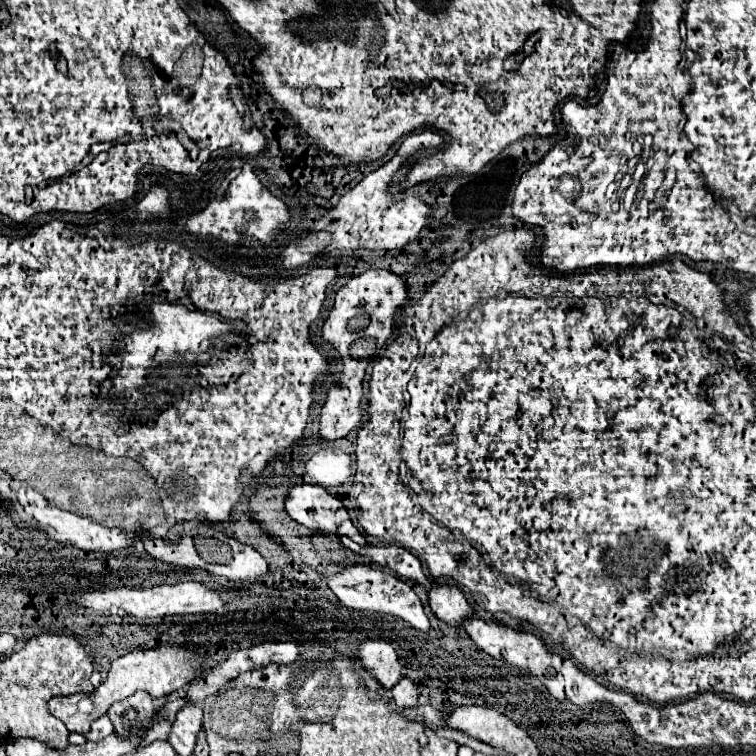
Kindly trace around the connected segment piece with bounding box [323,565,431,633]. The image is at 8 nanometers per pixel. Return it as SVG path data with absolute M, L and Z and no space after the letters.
M355 565L349 567L347 571L339 573L339 575L331 575L331 577L323 577L323 581L333 589L333 593L337 595L337 599L353 609L353 611L373 611L373 613L387 613L387 615L395 615L399 619L403 619L405 623L409 623L413 629L417 631L429 631L429 619L423 611L423 605L419 601L419 597L415 595L415 591L411 589L411 585L407 585L407 581L399 579L397 575L383 571L383 569L369 569L365 565Z

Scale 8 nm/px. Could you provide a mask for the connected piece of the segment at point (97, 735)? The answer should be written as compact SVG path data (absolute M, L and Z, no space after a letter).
M107 715L99 717L97 721L91 723L91 731L85 735L85 739L89 741L99 741L99 739L105 739L107 735L113 733L113 727L111 727L111 721L107 719Z

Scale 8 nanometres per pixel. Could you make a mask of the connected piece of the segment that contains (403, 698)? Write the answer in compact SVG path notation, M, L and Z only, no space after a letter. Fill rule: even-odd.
M403 677L403 679L399 679L399 683L395 687L391 687L391 695L393 695L397 707L413 707L413 705L417 705L419 691L411 679Z

